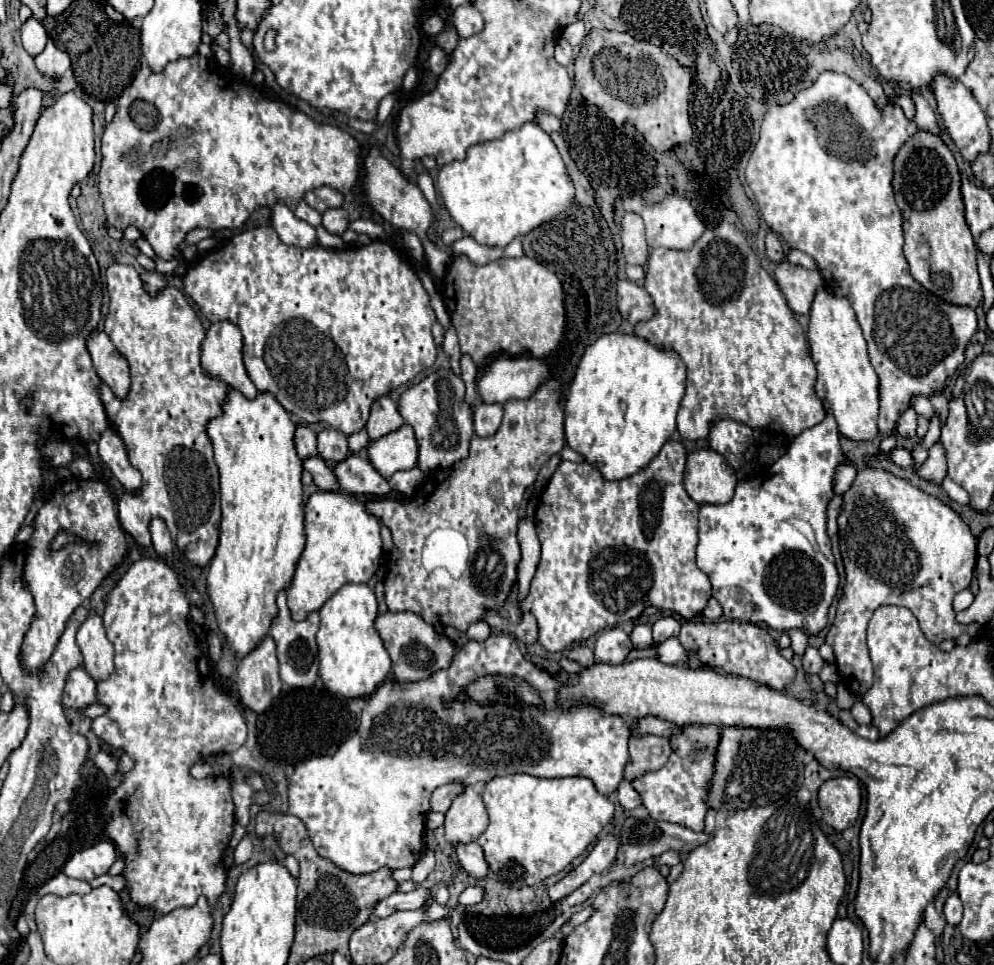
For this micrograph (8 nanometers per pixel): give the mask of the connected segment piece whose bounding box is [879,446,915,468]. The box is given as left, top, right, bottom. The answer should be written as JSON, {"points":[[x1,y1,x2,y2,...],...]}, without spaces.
{"points":[[897,446,897,448,891,450,891,452,879,450,879,456,885,456,885,458,889,458,889,460,893,460,893,462,895,462,897,466,901,466,901,468,911,468,911,466,915,464,913,452,911,452,909,448,905,448,905,446]]}

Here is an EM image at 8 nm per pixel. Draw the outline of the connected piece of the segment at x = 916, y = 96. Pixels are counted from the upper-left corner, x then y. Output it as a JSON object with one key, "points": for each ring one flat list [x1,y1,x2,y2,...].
{"points":[[913,92,911,98,913,98,915,106,917,106,917,114,915,114,915,122,917,122,917,126,923,128,923,130,929,130,929,132,933,132,933,134,939,134,935,112,931,110,929,102,925,100,925,96,919,94,919,92]]}

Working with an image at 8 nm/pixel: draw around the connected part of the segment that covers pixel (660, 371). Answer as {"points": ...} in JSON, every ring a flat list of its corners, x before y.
{"points":[[603,334,593,342,575,372,565,402,565,438,567,444,595,464,607,480,621,480,643,470,675,432,675,416,685,394,685,364,677,352,659,348,635,334]]}

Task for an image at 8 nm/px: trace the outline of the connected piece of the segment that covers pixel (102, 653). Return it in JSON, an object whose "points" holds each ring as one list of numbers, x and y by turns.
{"points":[[89,612,87,620,81,624,77,632,77,644,83,652,85,670,95,682,107,680,107,676,115,672,115,664,113,664,115,650,105,636,101,616,97,616,95,612]]}

